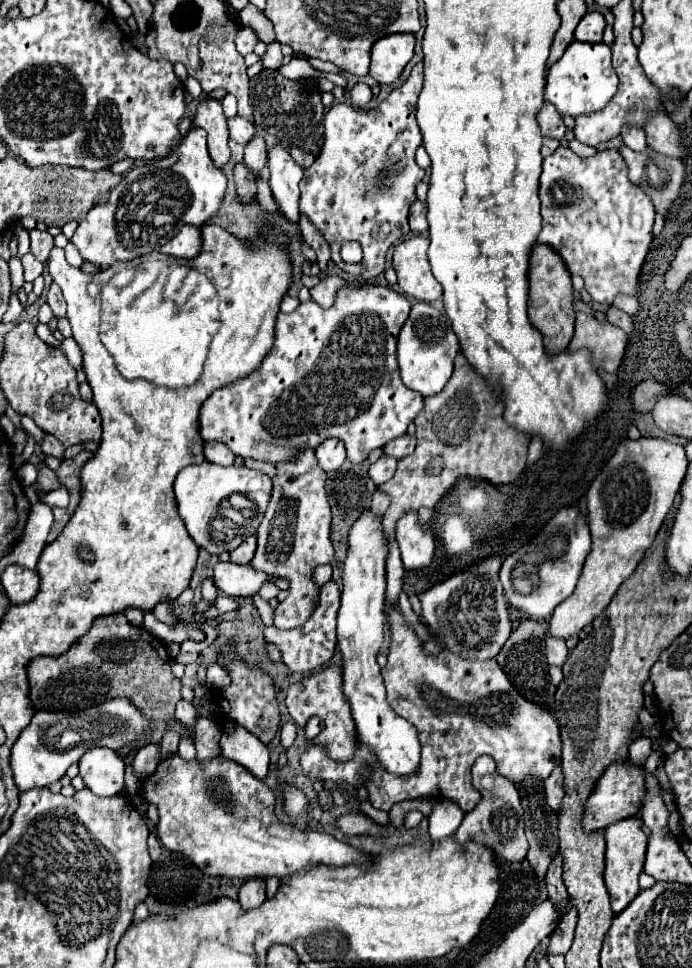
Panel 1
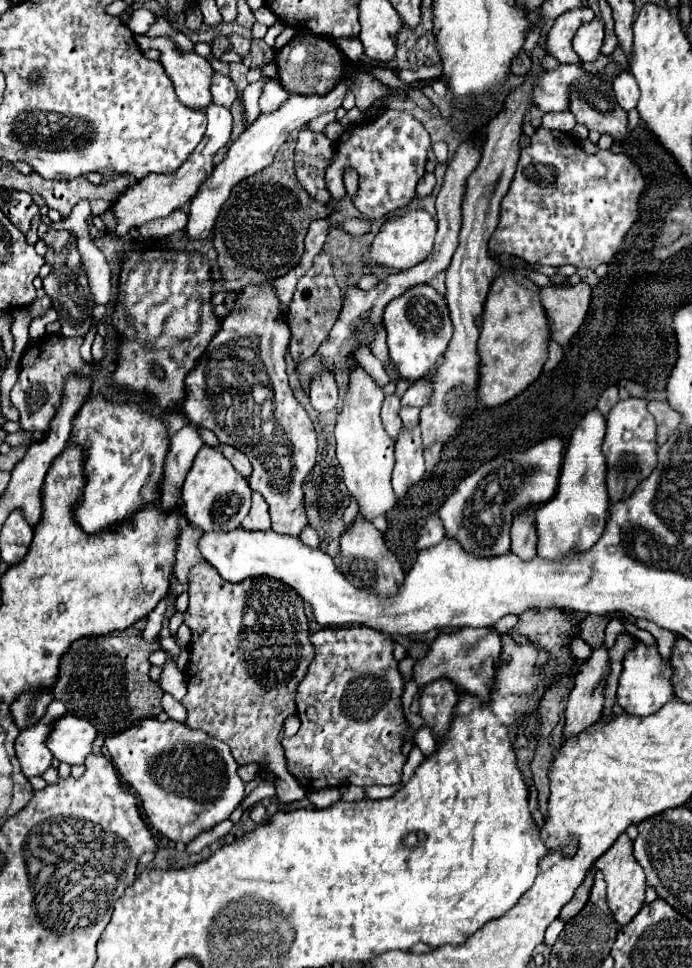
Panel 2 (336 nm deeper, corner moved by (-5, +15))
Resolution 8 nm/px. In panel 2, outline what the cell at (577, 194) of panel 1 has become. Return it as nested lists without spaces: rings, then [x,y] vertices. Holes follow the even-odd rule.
[[[539,128],[531,138],[529,148],[521,150],[517,172],[501,202],[499,224],[489,240],[489,248],[497,254],[519,256],[531,264],[573,264],[577,268],[591,270],[599,264],[611,264],[639,216],[639,196],[645,186],[647,182],[643,180],[643,172],[639,172],[627,156],[613,154],[611,150],[599,150],[593,156],[585,156],[583,148],[571,134]]]

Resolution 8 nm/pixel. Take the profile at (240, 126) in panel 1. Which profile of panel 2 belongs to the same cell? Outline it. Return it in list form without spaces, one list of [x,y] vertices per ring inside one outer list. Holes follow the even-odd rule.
[[[215,72],[213,82],[211,82],[211,94],[213,94],[213,104],[231,108],[231,104],[237,98],[237,86],[231,82],[231,78]]]

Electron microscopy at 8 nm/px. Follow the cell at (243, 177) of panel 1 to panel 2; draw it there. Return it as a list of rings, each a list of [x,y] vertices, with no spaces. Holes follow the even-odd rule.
[[[287,140],[265,170],[235,184],[217,216],[213,244],[219,254],[221,272],[227,280],[225,290],[239,290],[247,284],[261,284],[285,276],[301,262],[307,226],[313,220],[331,214],[331,206],[311,200],[297,182],[293,150],[295,142]]]

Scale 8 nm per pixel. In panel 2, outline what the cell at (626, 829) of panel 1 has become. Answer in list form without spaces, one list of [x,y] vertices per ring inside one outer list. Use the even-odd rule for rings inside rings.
[[[621,834],[617,838],[617,842],[595,862],[595,868],[599,868],[605,874],[605,882],[607,882],[607,904],[615,916],[615,920],[623,926],[627,924],[645,904],[645,874],[643,868],[639,868],[639,862],[635,860],[633,852],[631,852],[631,844],[633,840],[627,834]]]

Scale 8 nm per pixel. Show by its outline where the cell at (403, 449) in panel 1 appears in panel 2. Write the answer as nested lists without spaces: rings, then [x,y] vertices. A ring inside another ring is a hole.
[[[421,378],[417,380],[417,384],[411,384],[409,390],[403,394],[401,398],[401,406],[415,406],[415,408],[423,408],[427,404],[427,398],[431,396],[431,388],[427,386],[427,380]]]

